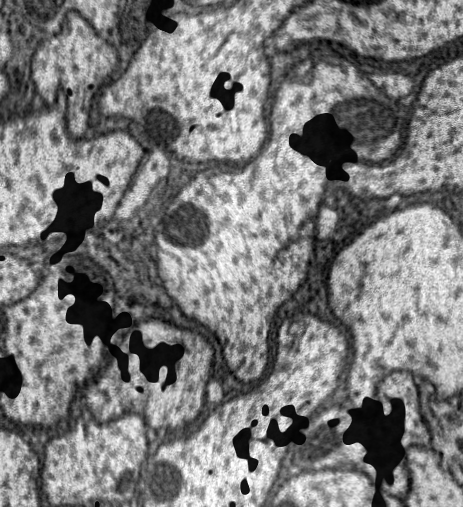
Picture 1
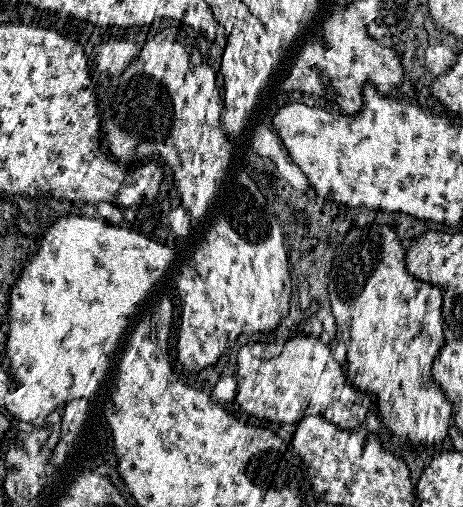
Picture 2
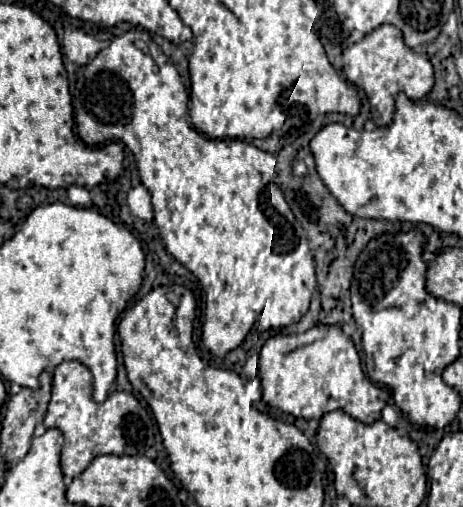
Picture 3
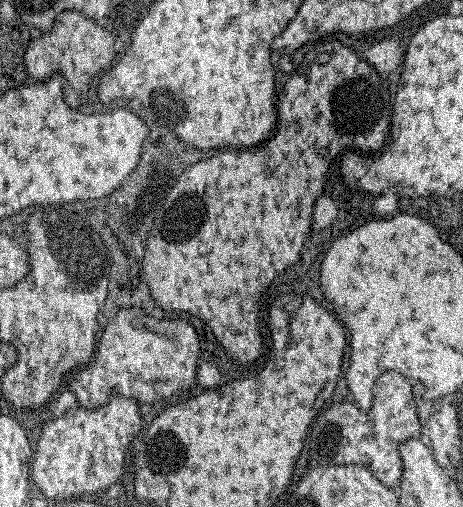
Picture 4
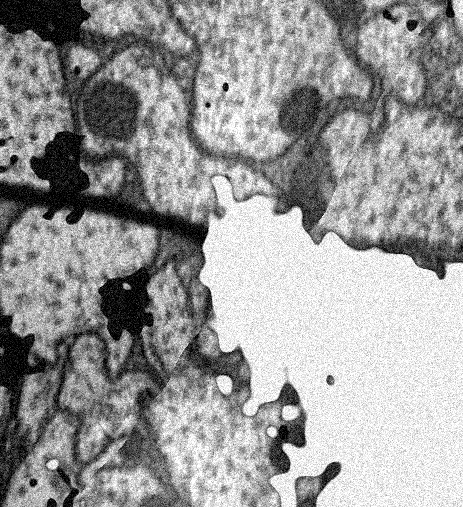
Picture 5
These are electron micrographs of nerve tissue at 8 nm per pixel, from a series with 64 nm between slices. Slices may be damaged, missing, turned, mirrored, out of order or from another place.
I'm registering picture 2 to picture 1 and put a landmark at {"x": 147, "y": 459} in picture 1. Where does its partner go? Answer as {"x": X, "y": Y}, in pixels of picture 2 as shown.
{"x": 291, "y": 453}

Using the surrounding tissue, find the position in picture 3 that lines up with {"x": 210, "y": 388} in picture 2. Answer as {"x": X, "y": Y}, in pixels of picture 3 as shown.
{"x": 239, "y": 370}

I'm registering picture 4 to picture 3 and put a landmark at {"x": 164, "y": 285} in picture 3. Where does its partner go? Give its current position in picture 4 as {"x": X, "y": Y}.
{"x": 301, "y": 297}

